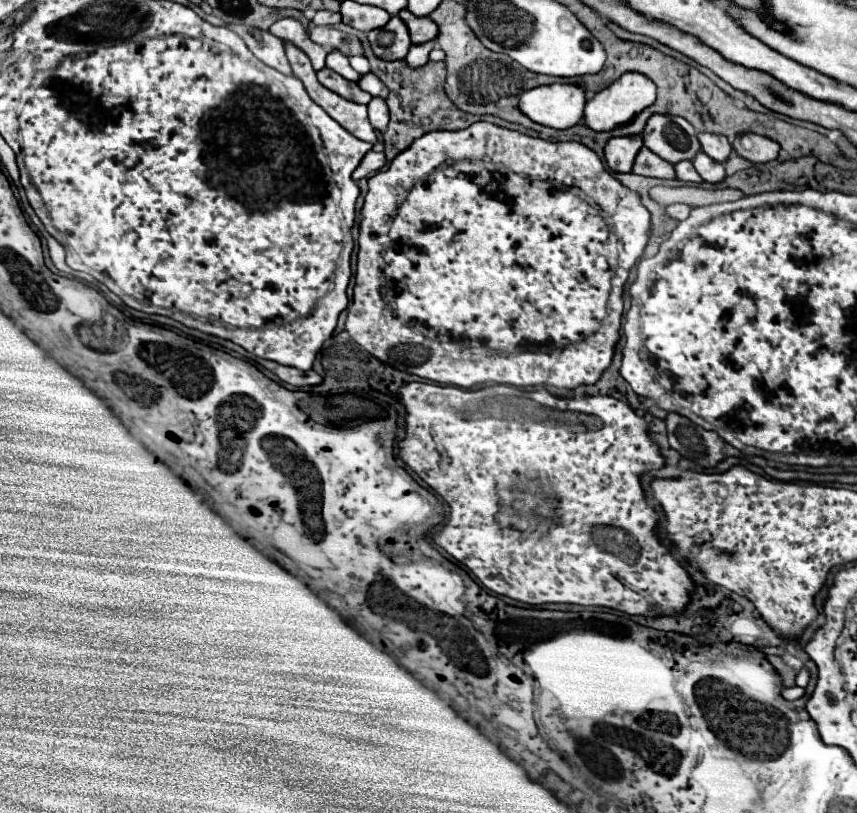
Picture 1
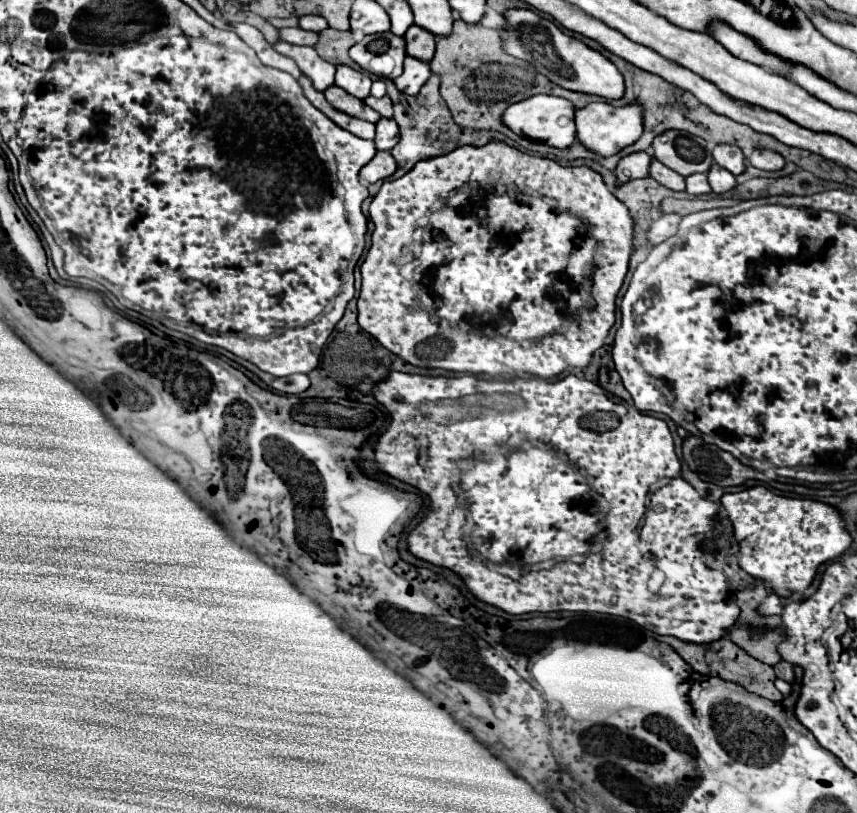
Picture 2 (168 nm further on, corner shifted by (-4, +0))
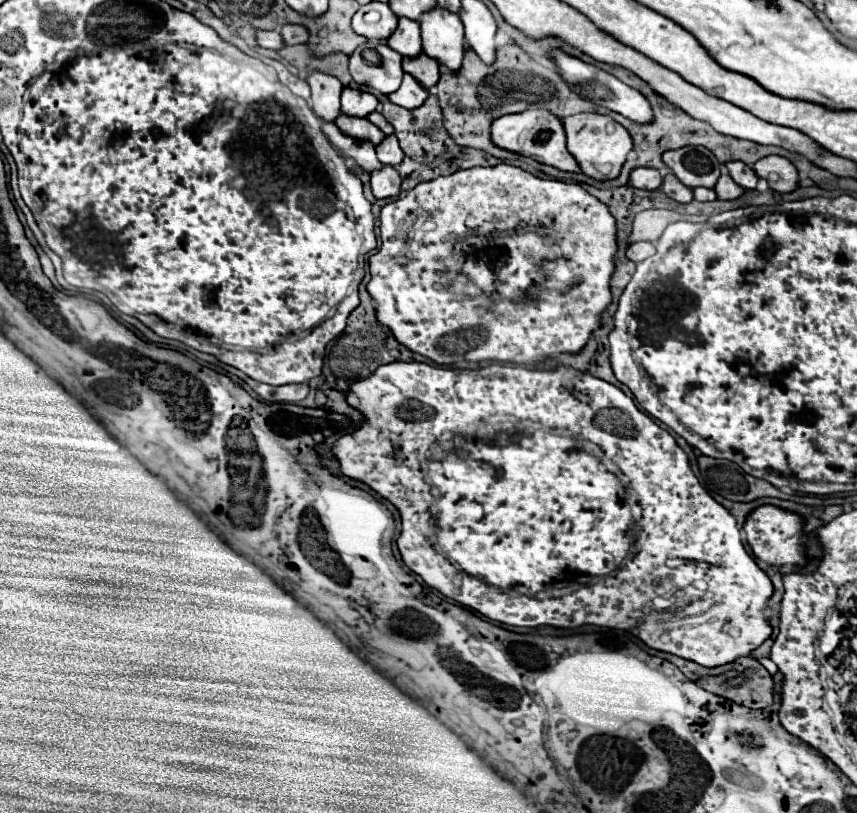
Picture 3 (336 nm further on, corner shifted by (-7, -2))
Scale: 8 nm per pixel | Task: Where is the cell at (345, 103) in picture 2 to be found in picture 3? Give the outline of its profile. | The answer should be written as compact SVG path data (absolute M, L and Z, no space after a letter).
M340 113L336 117L336 125L342 129L342 133L350 133L350 137L366 137L368 141L374 141L374 145L378 145L378 141L382 141L384 137L384 133L366 117L352 117Z

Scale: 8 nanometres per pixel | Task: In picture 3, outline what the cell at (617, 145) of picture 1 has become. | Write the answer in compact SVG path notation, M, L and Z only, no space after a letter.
M638 167L630 173L630 185L638 189L658 189L662 183L662 175L650 167Z

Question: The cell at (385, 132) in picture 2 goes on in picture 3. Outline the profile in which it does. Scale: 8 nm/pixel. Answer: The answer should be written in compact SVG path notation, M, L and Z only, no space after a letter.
M396 135L384 137L382 143L376 147L376 153L378 153L380 163L384 163L384 165L394 165L394 167L398 167L400 161L402 161L402 157L404 157L404 153L402 153L402 149L400 149L400 145L398 145Z

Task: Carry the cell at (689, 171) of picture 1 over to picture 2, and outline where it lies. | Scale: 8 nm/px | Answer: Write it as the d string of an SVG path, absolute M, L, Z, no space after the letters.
M703 173L689 175L685 181L687 181L687 193L689 195L705 195L705 193L711 193L707 175L703 175Z

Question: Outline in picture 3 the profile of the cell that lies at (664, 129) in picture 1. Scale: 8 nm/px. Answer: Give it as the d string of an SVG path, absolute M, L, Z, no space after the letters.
M686 145L662 153L662 161L690 189L714 187L720 177L720 161L706 147Z

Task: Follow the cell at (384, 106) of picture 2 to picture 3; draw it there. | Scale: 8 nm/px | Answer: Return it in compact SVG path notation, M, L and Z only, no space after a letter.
M372 111L370 113L370 117L368 117L374 125L378 125L382 131L384 131L384 135L392 135L394 133L394 127L384 119L384 115L382 113L378 113L378 111Z

